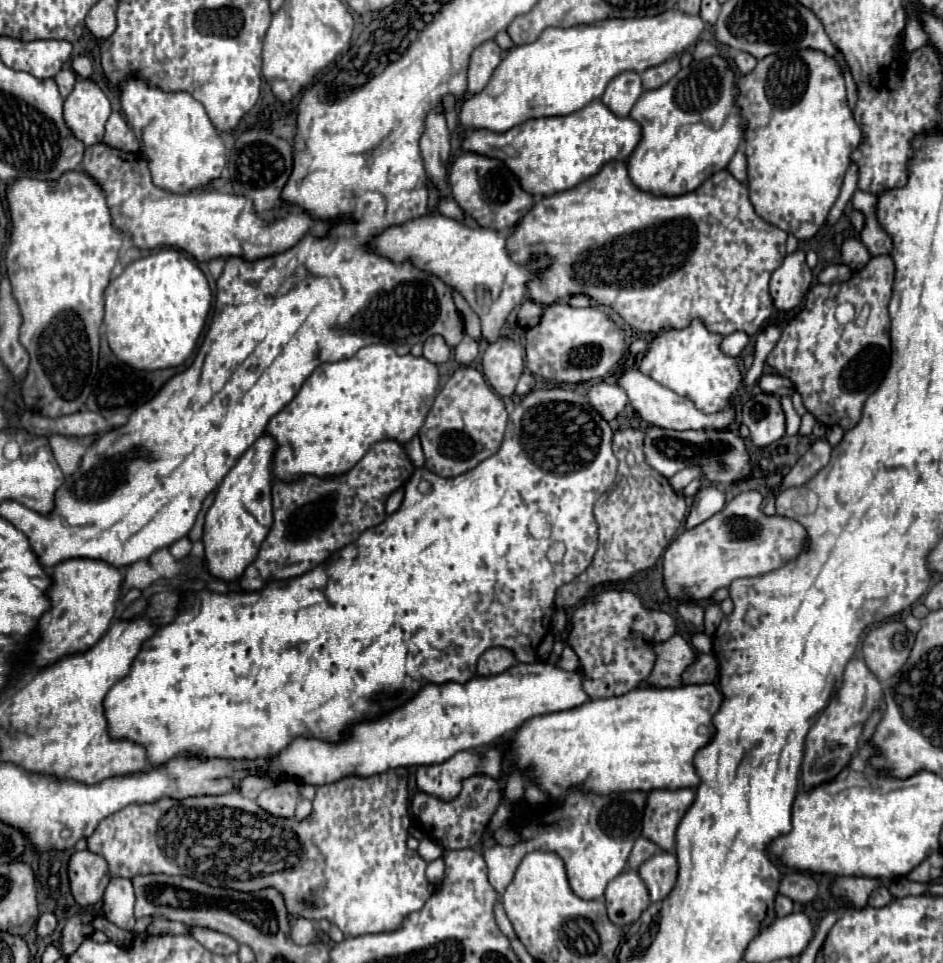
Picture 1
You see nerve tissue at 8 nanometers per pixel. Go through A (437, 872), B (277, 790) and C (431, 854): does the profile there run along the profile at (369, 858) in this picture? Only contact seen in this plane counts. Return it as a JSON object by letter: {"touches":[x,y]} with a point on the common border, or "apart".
{"A":{"touches":[425,873]},"B":{"touches":[271,813]},"C":{"touches":[421,856]}}

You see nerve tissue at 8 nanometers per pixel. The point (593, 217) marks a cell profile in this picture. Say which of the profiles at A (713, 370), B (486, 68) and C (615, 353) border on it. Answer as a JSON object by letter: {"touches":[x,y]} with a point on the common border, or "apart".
{"A":{"touches":[689,325]},"B":"apart","C":{"touches":[601,306]}}

